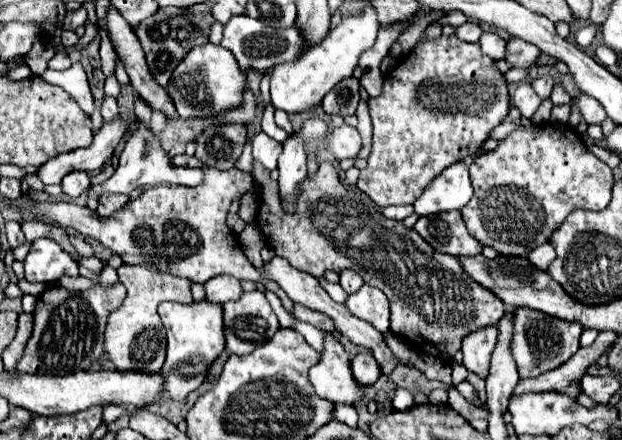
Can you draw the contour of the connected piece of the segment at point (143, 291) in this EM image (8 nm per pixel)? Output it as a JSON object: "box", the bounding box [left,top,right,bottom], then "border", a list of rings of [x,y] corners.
{"box":[105,265,193,373],"border":[[[121,265],[117,273],[119,273],[119,281],[127,287],[127,297],[123,305],[109,315],[109,323],[105,331],[105,353],[119,371],[157,373],[163,367],[165,349],[167,349],[165,327],[161,327],[157,305],[161,301],[193,303],[191,281],[175,275],[163,275],[161,271],[151,271],[139,265],[135,267]]]}

